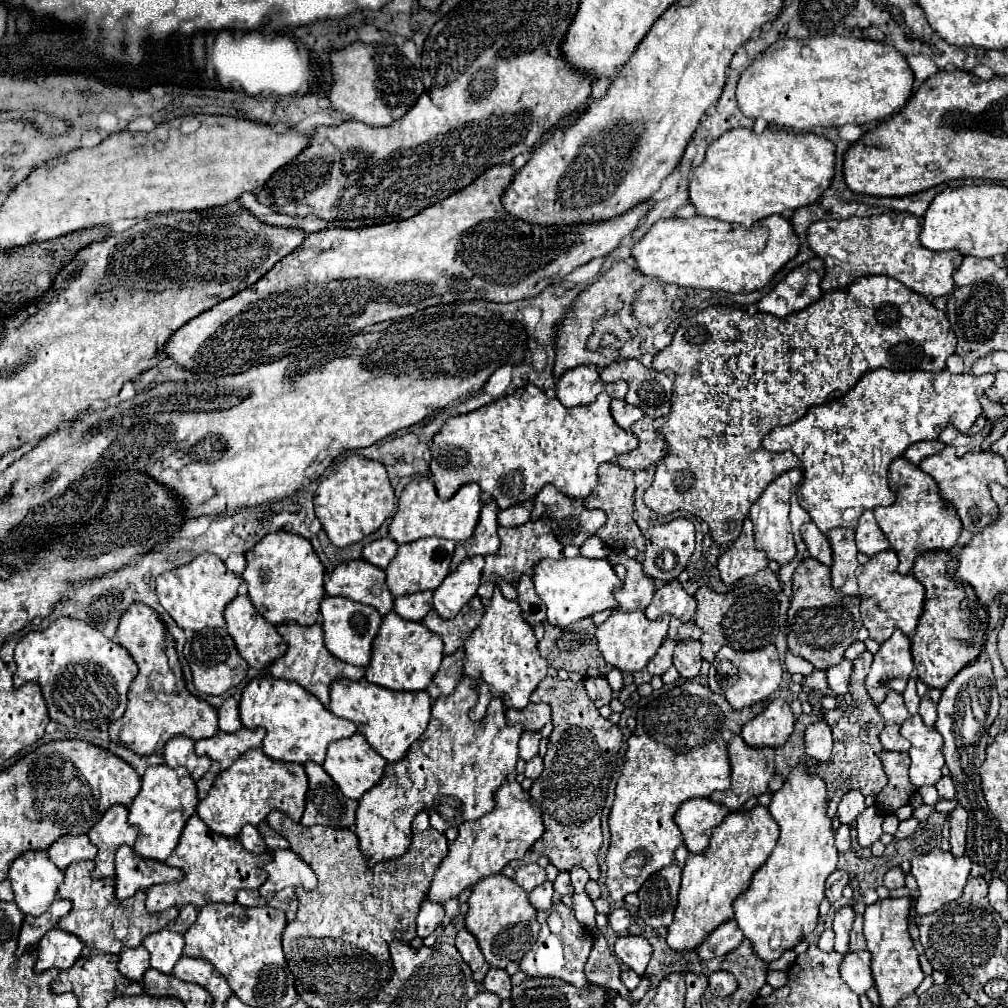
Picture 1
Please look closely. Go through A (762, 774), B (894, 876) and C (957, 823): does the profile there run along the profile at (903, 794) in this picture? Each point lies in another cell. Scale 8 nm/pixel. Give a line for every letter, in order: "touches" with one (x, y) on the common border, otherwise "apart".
A: apart
B: apart
C: apart

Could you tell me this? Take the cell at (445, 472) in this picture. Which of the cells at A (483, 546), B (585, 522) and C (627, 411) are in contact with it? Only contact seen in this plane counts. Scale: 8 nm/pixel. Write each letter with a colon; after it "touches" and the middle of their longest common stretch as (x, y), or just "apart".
A: touches (496, 503)
B: touches (560, 491)
C: touches (613, 417)

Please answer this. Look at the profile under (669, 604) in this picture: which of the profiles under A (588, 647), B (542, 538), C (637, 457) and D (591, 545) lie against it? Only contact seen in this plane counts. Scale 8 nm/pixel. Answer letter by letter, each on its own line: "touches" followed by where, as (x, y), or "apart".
A: apart
B: apart
C: apart
D: apart

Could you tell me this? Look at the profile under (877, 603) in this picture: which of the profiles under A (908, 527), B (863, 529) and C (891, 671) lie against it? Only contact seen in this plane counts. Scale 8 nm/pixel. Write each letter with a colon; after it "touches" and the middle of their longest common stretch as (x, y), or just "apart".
A: touches (898, 562)
B: touches (879, 552)
C: touches (893, 631)

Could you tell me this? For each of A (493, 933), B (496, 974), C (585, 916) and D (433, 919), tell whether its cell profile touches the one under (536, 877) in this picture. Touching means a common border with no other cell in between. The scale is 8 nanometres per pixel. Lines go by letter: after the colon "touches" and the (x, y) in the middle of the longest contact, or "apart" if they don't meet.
A: touches (521, 886)
B: apart
C: apart
D: apart

